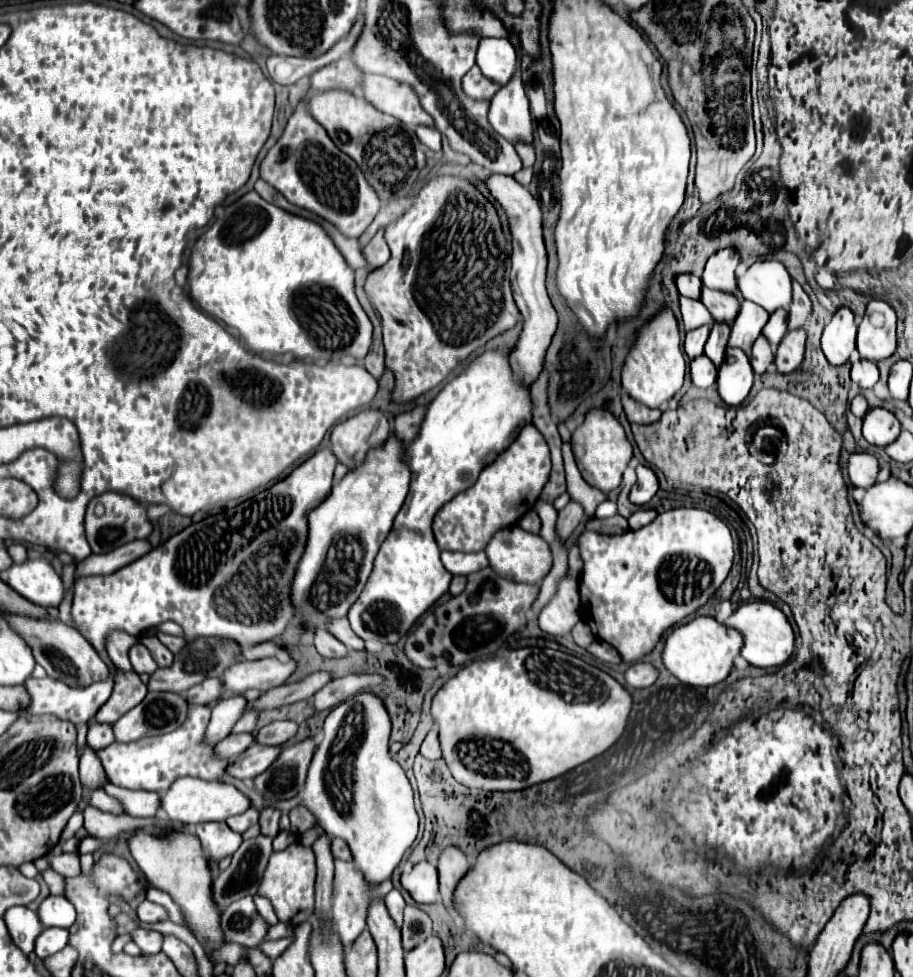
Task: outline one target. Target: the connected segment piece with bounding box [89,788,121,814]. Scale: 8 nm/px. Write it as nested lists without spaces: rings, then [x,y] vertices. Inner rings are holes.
[[[103,788],[91,790],[91,794],[89,794],[89,806],[95,806],[95,808],[99,808],[103,812],[111,812],[111,814],[121,814],[121,812],[117,812],[117,802],[111,796],[107,796]]]

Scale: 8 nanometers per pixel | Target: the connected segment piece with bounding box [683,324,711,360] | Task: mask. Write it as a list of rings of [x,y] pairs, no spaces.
[[[705,324],[705,326],[701,326],[701,328],[693,330],[693,332],[687,332],[683,348],[685,348],[685,354],[691,360],[695,360],[695,358],[699,358],[703,354],[703,346],[705,346],[705,342],[709,338],[709,330],[711,330],[711,326]]]

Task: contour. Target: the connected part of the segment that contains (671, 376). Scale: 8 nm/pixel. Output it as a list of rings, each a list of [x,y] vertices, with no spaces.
[[[661,310],[651,324],[647,324],[629,356],[625,358],[625,366],[623,366],[623,388],[625,392],[637,400],[639,404],[645,404],[647,408],[663,408],[683,386],[683,378],[685,378],[685,360],[681,356],[681,342],[679,342],[679,328],[677,328],[677,320],[671,314],[671,310]]]

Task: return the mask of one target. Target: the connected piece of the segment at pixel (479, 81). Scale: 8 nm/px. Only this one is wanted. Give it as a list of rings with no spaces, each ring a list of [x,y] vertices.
[[[473,66],[463,76],[463,90],[473,100],[489,100],[489,96],[493,96],[499,88],[491,80],[485,80],[485,76],[481,76],[481,70],[477,66]]]

